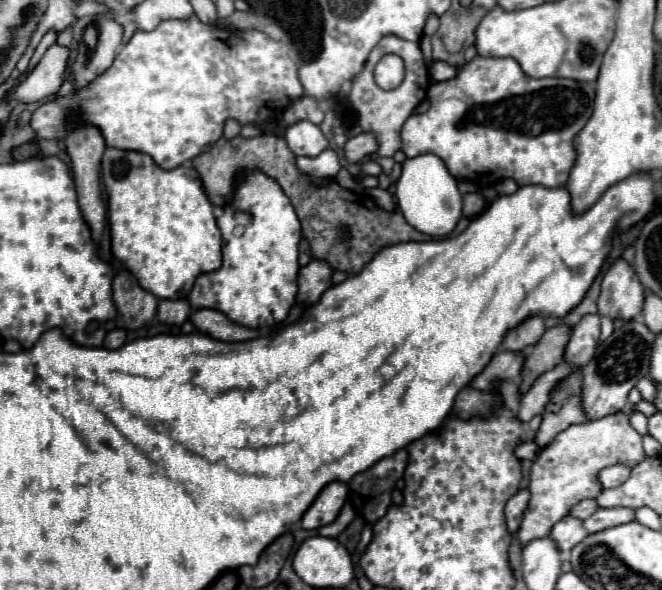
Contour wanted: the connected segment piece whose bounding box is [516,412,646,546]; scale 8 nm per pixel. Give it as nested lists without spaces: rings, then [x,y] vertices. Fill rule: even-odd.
[[[624,412],[594,422],[574,424],[560,432],[554,442],[550,442],[550,446],[546,446],[538,454],[530,468],[530,502],[516,532],[520,546],[526,546],[536,538],[546,538],[552,526],[568,514],[570,506],[578,504],[584,498],[596,498],[602,490],[596,480],[600,468],[612,464],[626,464],[634,468],[638,462],[642,462],[642,458],[646,458],[642,436],[628,424],[628,414]]]

